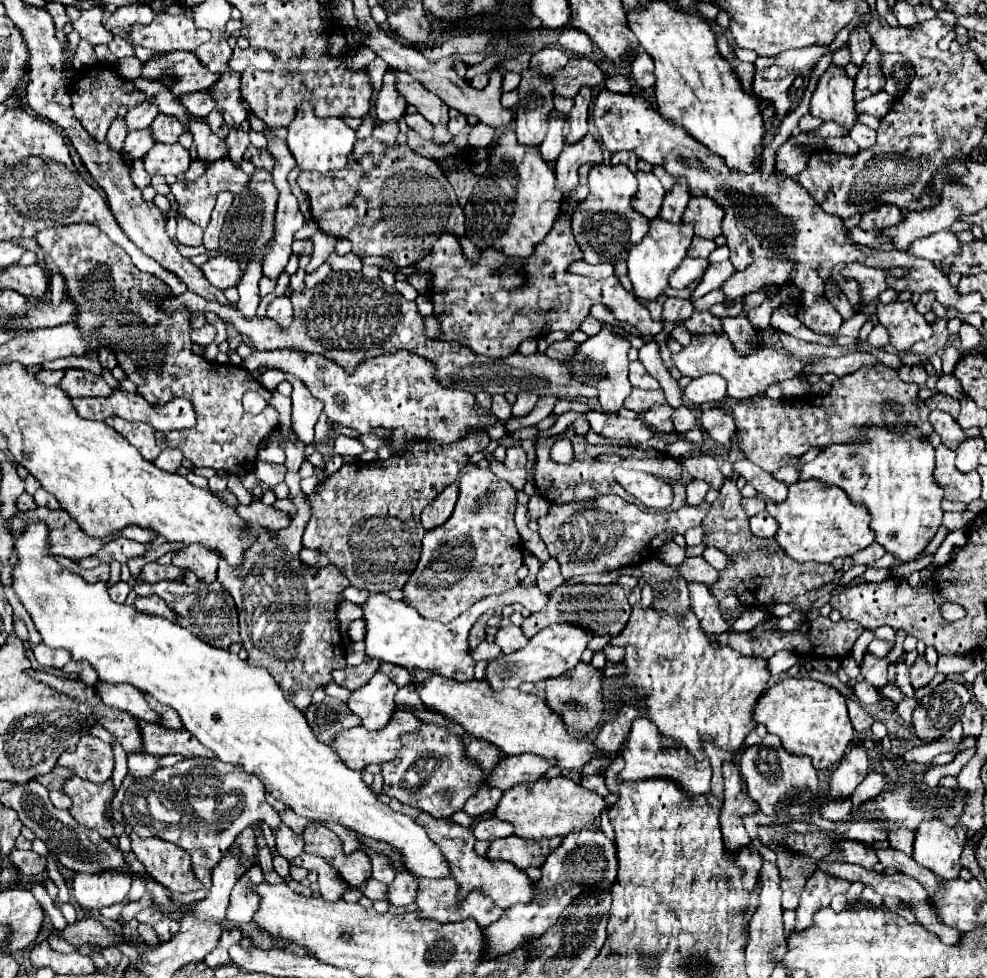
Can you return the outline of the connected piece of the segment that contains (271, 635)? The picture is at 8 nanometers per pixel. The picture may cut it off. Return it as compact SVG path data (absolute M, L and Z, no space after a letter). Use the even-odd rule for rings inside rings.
M276 430L280 446L286 452L286 478L284 482L290 488L288 500L294 504L294 512L290 512L290 526L278 530L272 540L264 544L252 544L244 558L262 558L260 566L244 566L238 564L230 568L226 560L218 564L218 582L232 594L238 614L240 614L240 636L242 646L248 652L248 660L256 660L256 664L264 666L274 680L284 690L284 698L290 700L296 708L306 710L312 704L314 690L332 682L332 670L344 668L346 660L340 660L340 646L344 658L344 644L338 634L336 620L336 596L350 586L348 578L342 576L334 566L326 568L310 568L302 564L302 532L310 518L310 506L306 496L300 490L298 468L304 462L306 444L286 440L280 430ZM300 638L314 638L312 644L296 644Z

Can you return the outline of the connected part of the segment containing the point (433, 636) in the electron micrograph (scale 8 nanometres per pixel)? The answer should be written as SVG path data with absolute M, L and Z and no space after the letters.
M521 583L518 586L507 590L502 594L493 594L476 602L468 612L460 614L456 620L450 624L440 624L432 620L424 620L416 610L412 610L406 602L402 600L392 600L388 594L368 594L366 602L360 604L364 622L366 622L366 656L368 658L378 658L390 664L398 664L406 670L422 668L422 670L432 670L438 672L446 678L464 682L474 678L474 660L468 654L468 632L476 618L484 614L486 610L493 610L495 616L501 616L505 606L514 603L520 603L530 612L542 610L546 606L548 596L544 596L536 586L534 588L522 588Z

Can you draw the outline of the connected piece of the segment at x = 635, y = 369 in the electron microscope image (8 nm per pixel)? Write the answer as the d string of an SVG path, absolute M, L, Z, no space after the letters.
M638 360L636 362L630 362L630 384L636 386L636 388L642 388L642 390L656 390L656 388L660 388L658 380L652 378L646 372L644 364L638 362Z

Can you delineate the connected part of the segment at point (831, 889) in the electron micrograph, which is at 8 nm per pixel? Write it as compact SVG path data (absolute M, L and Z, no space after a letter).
M816 870L814 876L806 882L806 888L800 896L800 904L796 908L796 930L804 930L812 926L814 912L818 908L830 906L830 900L836 894L845 894L849 887L849 882L834 880L826 872Z

